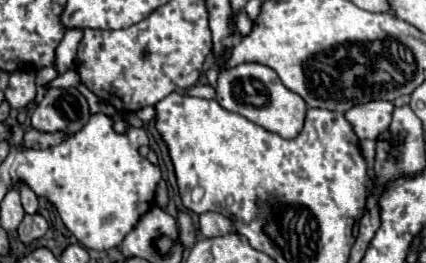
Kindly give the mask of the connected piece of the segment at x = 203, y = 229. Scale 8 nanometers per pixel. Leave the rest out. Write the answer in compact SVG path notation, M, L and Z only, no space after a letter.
M204 212L200 214L200 234L206 238L212 236L224 236L234 230L234 224L230 218L226 218L220 212Z

